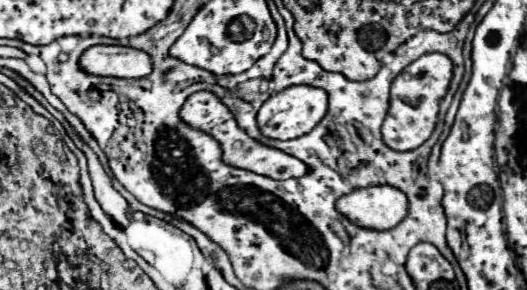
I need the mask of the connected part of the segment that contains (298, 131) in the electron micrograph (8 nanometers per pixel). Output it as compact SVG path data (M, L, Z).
M293 85L271 95L257 113L257 125L269 139L295 139L309 133L327 113L327 93L309 85Z

